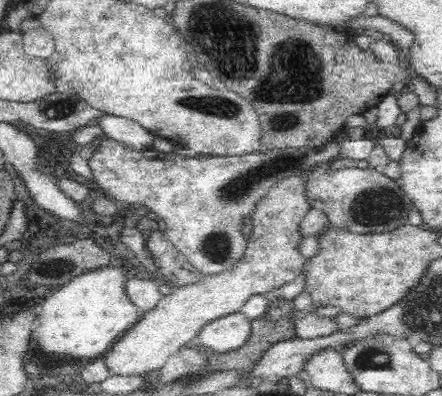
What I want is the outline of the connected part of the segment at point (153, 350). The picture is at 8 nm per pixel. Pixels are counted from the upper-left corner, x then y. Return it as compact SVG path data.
M305 169L277 180L269 192L249 212L251 236L245 240L241 258L231 266L213 275L203 275L195 284L172 286L171 294L164 296L155 308L148 310L104 354L111 375L146 375L160 370L169 356L179 348L196 340L200 330L210 322L239 312L251 295L263 295L292 282L303 272L306 258L297 249L303 238L300 224L312 207L306 191Z

